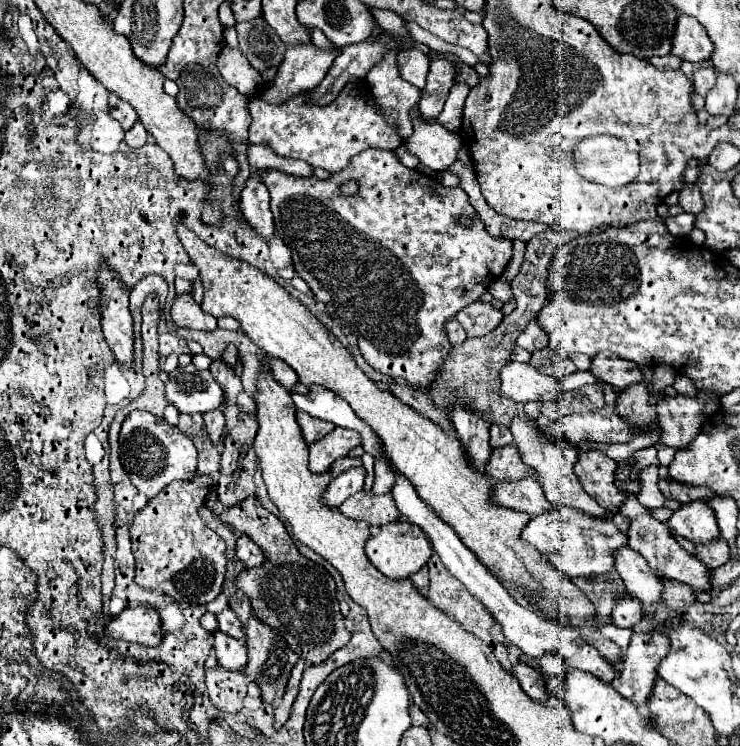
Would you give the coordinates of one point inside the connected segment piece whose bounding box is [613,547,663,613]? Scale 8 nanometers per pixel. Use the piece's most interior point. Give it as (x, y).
(640, 580)

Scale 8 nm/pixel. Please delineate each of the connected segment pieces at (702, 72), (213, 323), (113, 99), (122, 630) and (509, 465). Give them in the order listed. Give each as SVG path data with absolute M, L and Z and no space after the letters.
M697 69L693 73L693 83L695 83L695 91L705 97L707 91L713 87L715 83L715 71L713 69Z
M179 295L171 307L171 315L177 327L189 327L201 331L213 331L217 327L217 319L201 311L201 305L197 305L191 295Z
M115 93L109 95L109 115L113 119L117 119L125 131L129 131L137 121L135 109L129 103L125 103L123 99L119 99Z
M127 607L121 615L113 617L107 625L107 635L113 639L125 639L143 645L159 645L163 639L161 619L153 607Z
M515 445L493 449L485 471L497 481L519 481L533 477L533 469L523 463Z

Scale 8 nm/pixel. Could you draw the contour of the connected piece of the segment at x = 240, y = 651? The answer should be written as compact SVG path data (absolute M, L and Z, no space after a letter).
M221 631L213 633L213 639L219 665L225 667L227 671L243 671L247 665L247 647Z

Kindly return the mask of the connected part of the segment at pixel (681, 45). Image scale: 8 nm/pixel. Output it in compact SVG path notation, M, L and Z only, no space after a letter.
M679 15L677 17L671 43L673 43L671 53L681 57L683 61L699 63L703 59L709 59L713 53L713 45L709 43L705 29L691 15Z

